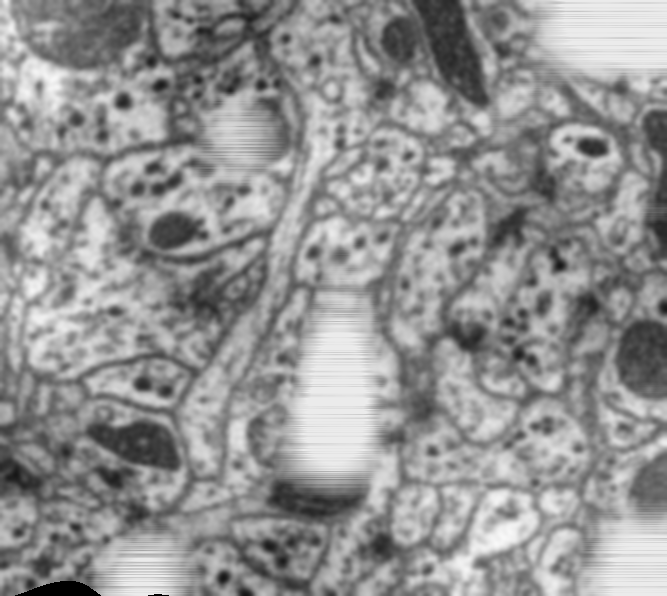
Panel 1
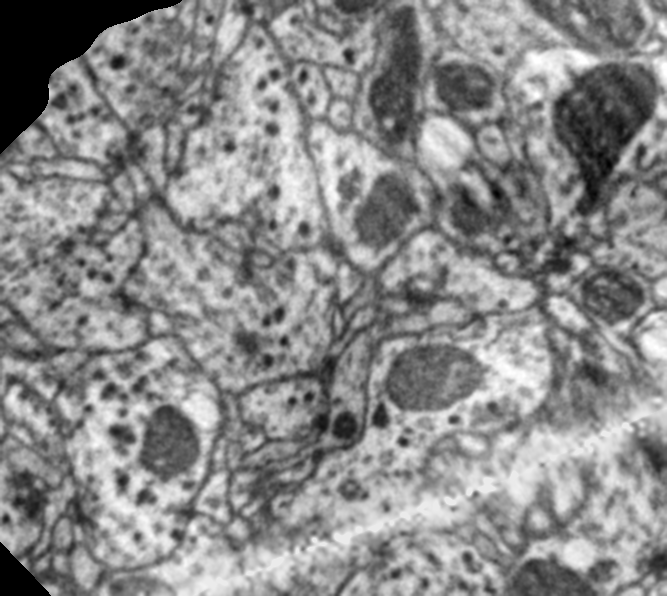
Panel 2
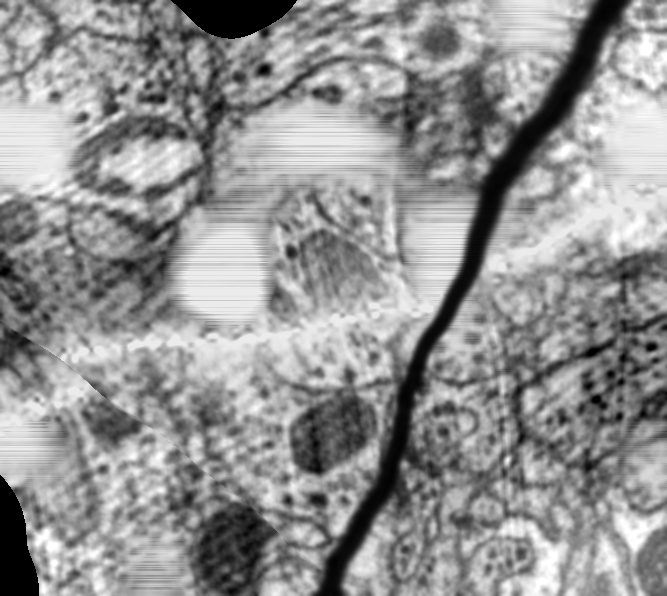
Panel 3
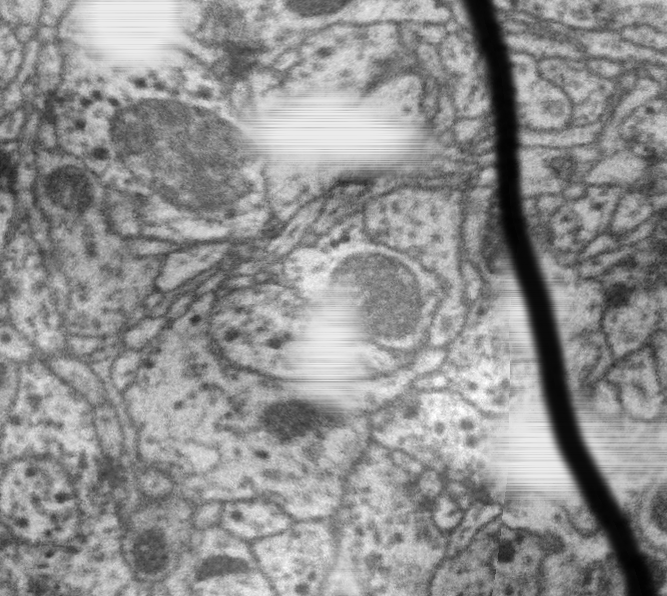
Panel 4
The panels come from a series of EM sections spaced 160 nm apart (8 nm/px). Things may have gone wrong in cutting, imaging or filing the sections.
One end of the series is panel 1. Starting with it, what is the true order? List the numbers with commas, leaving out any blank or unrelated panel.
1, 4, 3, 2

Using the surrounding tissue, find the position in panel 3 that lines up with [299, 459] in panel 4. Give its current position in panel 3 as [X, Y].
[336, 467]

